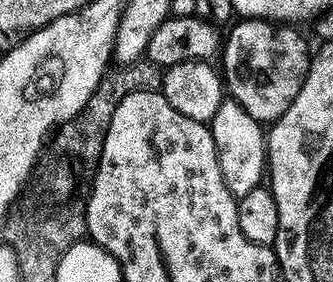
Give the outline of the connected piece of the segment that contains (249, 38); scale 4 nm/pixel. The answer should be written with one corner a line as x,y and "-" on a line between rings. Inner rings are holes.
244,18
231,32
226,32
221,47
221,75
230,98
238,101
253,117
264,125
280,119
293,105
301,85
305,85
307,71
311,68
312,52
307,43
291,25
276,25
266,19

